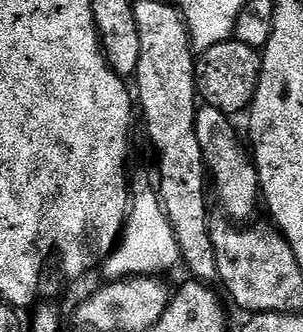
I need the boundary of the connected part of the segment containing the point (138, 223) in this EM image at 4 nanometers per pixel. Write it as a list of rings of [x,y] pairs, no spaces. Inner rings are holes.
[[[154,188],[138,189],[133,193],[131,208],[127,215],[127,223],[123,226],[123,236],[119,238],[119,243],[115,250],[110,253],[106,261],[101,266],[101,273],[107,279],[126,279],[128,277],[150,277],[152,275],[166,274],[166,269],[171,269],[176,264],[180,264],[179,248],[173,227],[163,210],[163,204],[159,202],[159,194]]]

